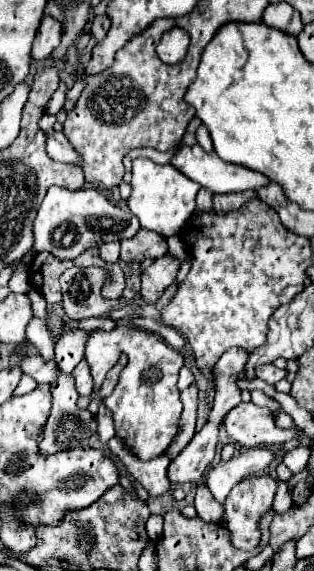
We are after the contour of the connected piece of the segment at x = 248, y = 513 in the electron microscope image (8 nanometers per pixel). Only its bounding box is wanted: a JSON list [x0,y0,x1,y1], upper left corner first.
[222,475,278,551]

